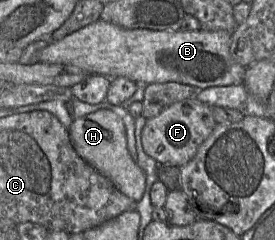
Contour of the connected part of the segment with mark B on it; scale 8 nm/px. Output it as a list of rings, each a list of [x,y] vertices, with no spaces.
[[[98,20],[61,40],[54,41],[36,53],[36,61],[50,64],[76,66],[88,74],[106,76],[110,79],[124,77],[146,84],[176,82],[196,87],[198,90],[243,84],[246,68],[238,64],[230,54],[232,32],[217,31],[163,31],[150,29],[125,29]]]

